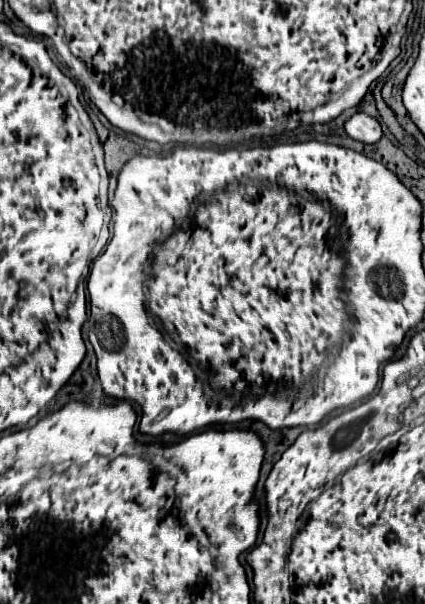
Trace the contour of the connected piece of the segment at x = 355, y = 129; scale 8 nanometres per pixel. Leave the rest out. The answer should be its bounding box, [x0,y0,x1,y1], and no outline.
[344,113,382,143]

